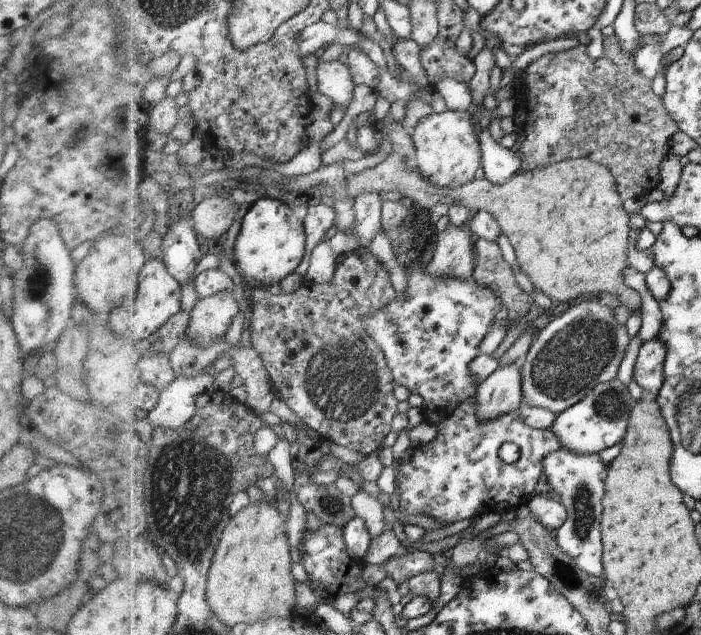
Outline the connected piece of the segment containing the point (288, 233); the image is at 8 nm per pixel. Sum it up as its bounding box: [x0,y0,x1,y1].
[236,197,307,289]

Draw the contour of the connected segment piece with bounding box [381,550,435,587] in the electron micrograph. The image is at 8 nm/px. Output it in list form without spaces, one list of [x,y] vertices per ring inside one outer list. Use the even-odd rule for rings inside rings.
[[[409,552],[402,554],[400,557],[393,557],[384,563],[381,568],[384,568],[388,577],[390,577],[397,587],[404,582],[409,582],[417,575],[435,571],[434,560],[432,554],[428,552]]]

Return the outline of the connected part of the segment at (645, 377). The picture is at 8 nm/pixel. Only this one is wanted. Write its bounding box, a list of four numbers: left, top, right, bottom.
[633,339,668,395]

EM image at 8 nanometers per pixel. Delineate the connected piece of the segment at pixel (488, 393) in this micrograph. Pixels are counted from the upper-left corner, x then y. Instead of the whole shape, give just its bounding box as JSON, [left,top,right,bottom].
[477,360,522,423]

